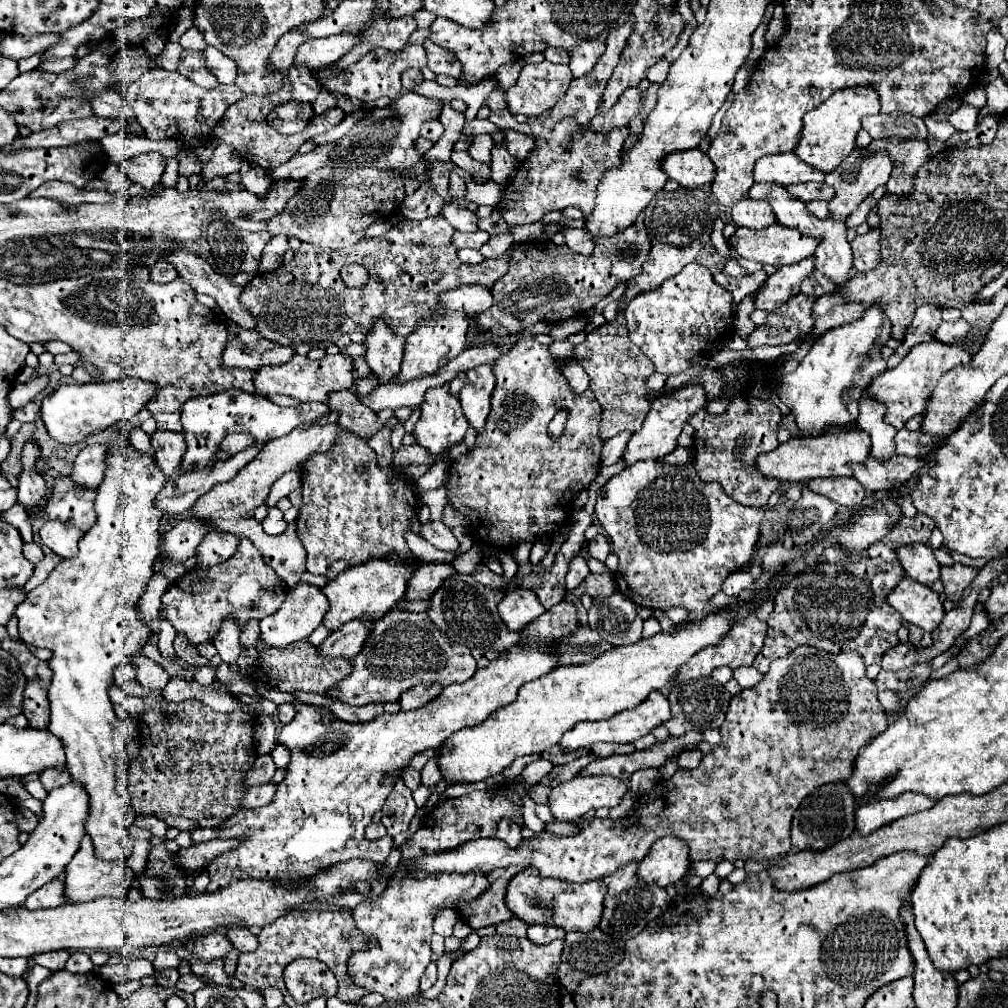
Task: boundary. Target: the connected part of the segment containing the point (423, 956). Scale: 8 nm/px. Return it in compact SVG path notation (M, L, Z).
M403 867L397 869L397 877L387 885L381 897L361 903L353 909L357 927L369 937L367 949L355 951L347 963L347 975L357 987L377 991L387 1001L411 999L419 989L419 979L431 963L431 935L433 919L441 907L457 907L461 901L471 901L489 887L485 873L433 873L421 881L403 875Z

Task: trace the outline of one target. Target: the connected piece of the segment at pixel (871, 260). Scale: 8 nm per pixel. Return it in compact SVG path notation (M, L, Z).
M869 229L869 233L857 235L851 241L851 249L853 249L853 255L855 255L853 267L859 273L865 273L865 271L869 271L869 269L873 269L873 267L877 267L881 263L879 235L881 235L879 229Z

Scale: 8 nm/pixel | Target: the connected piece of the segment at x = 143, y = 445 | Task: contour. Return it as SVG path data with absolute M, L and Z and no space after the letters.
M137 425L137 427L133 427L131 429L131 445L135 447L135 449L139 449L139 451L143 451L143 453L149 453L149 455L153 455L153 449L151 449L151 441L149 441L151 437Z

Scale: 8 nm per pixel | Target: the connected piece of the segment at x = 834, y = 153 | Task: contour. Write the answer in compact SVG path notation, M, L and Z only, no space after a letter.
M871 87L837 91L825 103L821 103L817 109L811 109L803 117L801 141L797 143L797 149L793 149L793 153L801 157L801 161L805 161L807 165L823 173L831 173L855 149L855 137L861 129L861 117L873 113L879 113L879 101L877 93Z

